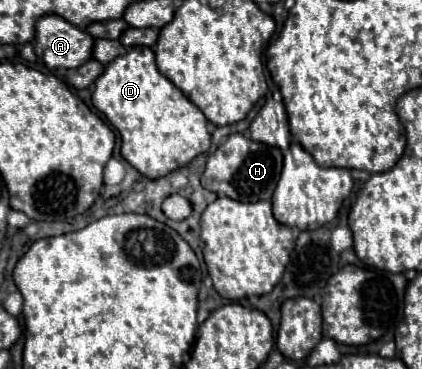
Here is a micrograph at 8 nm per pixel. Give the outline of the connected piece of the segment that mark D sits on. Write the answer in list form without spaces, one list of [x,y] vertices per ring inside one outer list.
[[[132,47],[126,55],[116,57],[110,67],[106,65],[94,83],[92,103],[120,133],[122,157],[146,179],[158,179],[182,169],[196,155],[210,149],[208,119],[158,71],[150,47]]]

